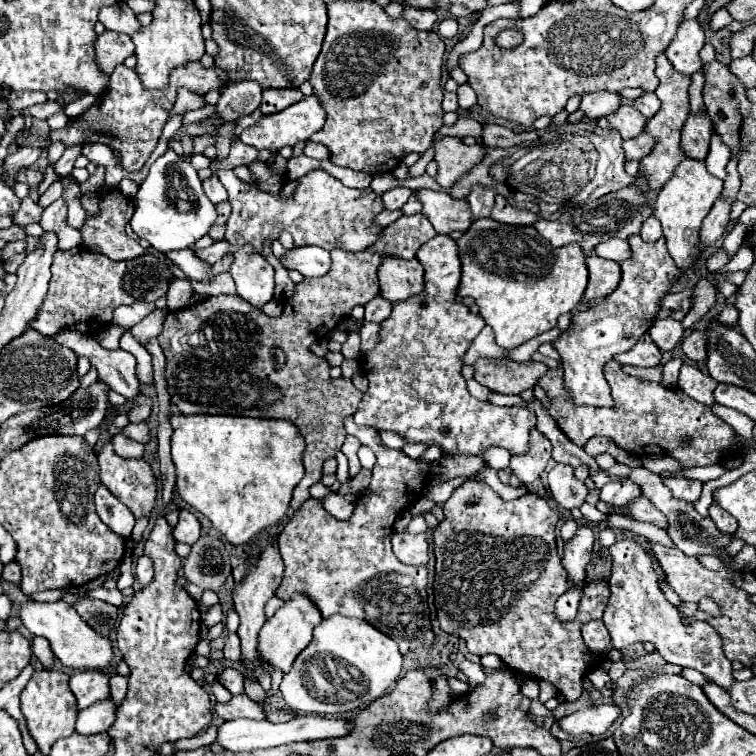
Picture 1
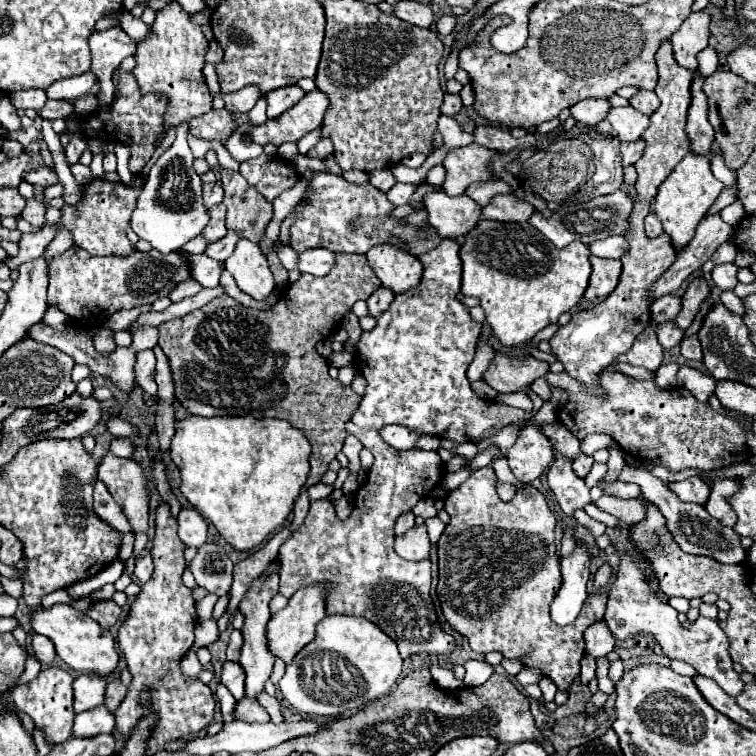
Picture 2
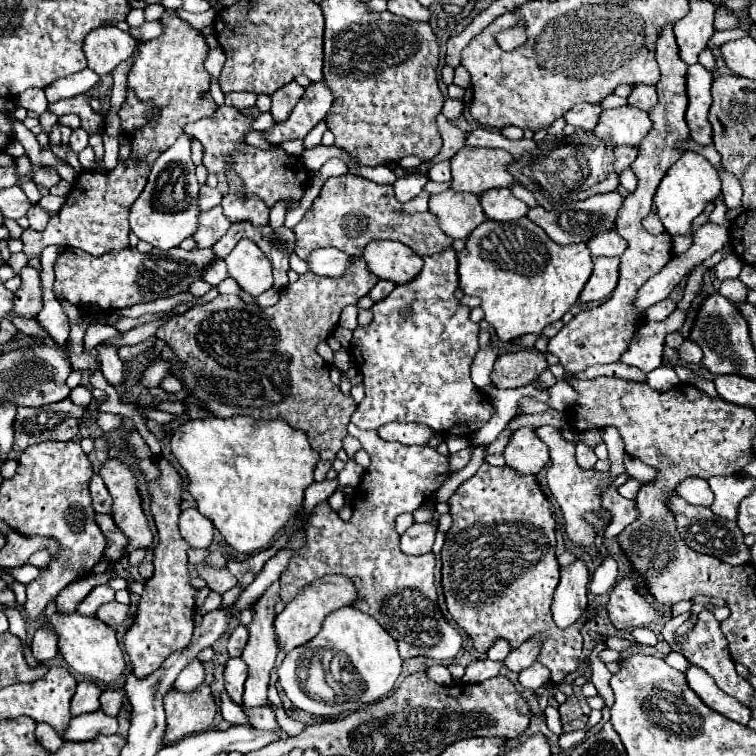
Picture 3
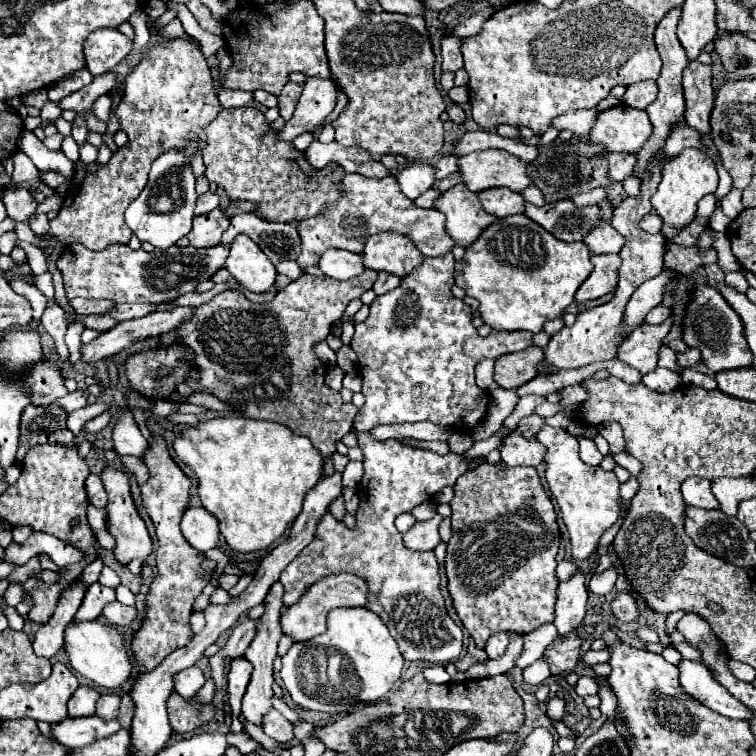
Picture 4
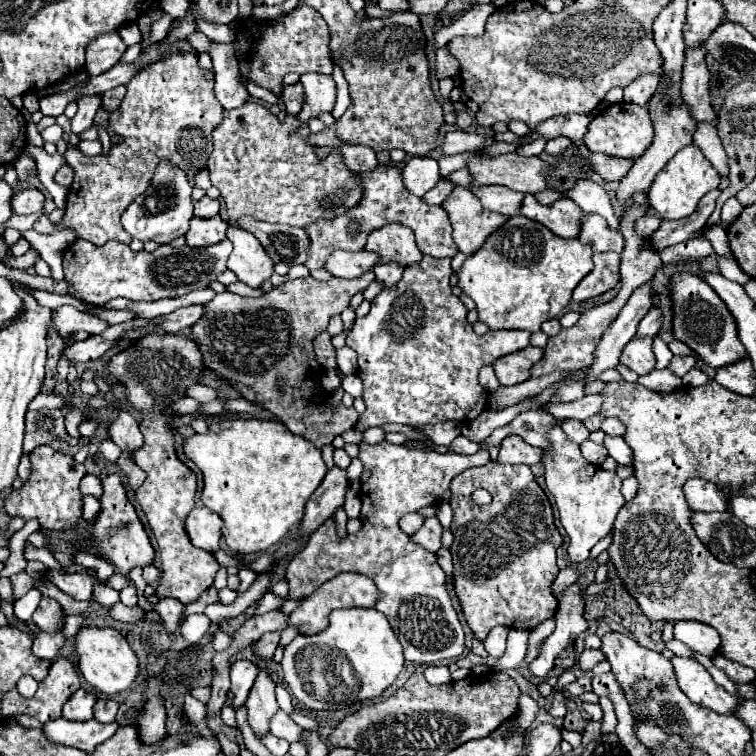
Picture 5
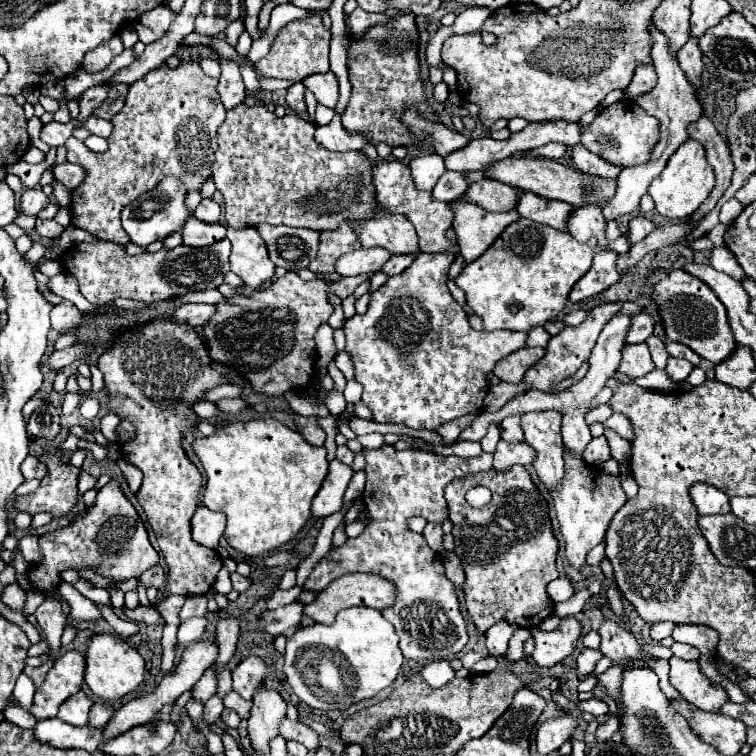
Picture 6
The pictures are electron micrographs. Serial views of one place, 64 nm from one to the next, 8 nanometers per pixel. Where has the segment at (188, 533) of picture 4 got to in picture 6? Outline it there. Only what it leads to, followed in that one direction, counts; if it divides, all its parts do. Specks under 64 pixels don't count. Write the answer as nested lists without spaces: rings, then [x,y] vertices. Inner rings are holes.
[[[200,506],[194,512],[190,524],[192,524],[192,540],[194,542],[208,546],[212,550],[218,548],[220,536],[224,532],[224,514],[212,512],[206,506]]]

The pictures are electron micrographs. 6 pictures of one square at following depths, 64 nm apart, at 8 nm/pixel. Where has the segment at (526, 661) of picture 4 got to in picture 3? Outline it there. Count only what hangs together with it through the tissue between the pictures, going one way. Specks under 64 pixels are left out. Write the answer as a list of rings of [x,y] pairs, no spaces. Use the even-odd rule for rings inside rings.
[[[532,638],[528,642],[524,642],[518,650],[512,650],[506,658],[504,658],[504,666],[512,672],[520,672],[524,668],[528,668],[532,662],[536,662],[538,650],[540,650],[542,640],[540,638]]]

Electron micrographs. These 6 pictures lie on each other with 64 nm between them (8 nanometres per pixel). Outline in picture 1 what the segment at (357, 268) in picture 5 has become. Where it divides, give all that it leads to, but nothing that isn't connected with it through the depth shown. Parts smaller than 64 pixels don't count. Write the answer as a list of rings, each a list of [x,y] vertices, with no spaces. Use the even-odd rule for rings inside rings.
[[[296,246],[278,260],[286,270],[298,270],[306,278],[324,276],[330,270],[330,252],[320,246]]]

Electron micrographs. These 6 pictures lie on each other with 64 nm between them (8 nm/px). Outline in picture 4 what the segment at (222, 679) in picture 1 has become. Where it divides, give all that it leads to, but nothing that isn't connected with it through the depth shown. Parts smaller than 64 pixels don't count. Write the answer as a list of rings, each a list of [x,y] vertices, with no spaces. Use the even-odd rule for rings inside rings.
[[[236,658],[236,660],[230,662],[230,670],[228,670],[228,702],[232,706],[233,714],[230,729],[234,733],[243,730],[238,716],[240,715],[242,696],[246,692],[248,682],[250,682],[250,674],[252,674],[252,664],[248,664],[246,658]]]

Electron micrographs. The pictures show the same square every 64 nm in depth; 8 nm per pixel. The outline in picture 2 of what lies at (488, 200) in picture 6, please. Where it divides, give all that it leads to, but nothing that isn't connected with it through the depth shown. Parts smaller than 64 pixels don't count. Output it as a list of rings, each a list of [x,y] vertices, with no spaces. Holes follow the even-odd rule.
[[[496,194],[492,202],[482,210],[484,218],[498,222],[526,222],[532,216],[534,208],[512,194]]]

